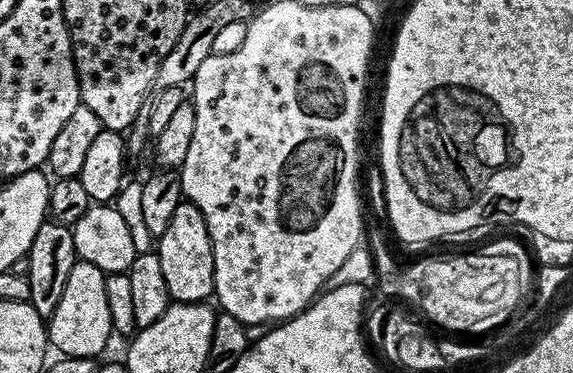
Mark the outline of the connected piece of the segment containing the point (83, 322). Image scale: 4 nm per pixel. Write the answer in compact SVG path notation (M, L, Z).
M77 261L74 269L70 269L62 301L58 301L58 309L46 321L46 326L48 342L55 350L56 347L60 350L61 356L100 357L114 332L110 321L110 304L106 302L106 276L98 265Z

